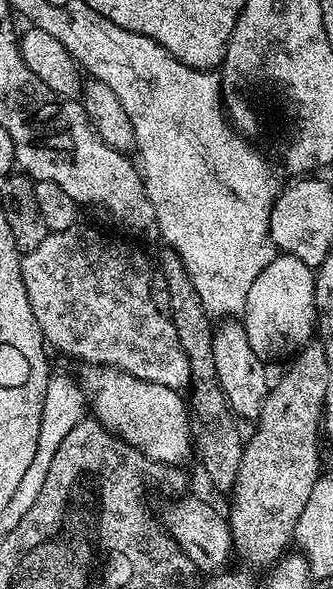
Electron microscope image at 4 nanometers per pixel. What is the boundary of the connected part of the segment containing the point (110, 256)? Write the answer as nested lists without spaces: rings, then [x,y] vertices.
[[[81,228],[48,232],[34,250],[21,258],[20,280],[23,287],[27,287],[27,299],[41,328],[42,338],[59,352],[91,361],[94,366],[121,369],[139,379],[184,390],[184,385],[190,384],[193,369],[170,314],[160,314],[152,303],[149,290],[151,265],[137,261],[136,255],[123,242],[112,241],[97,229]]]

